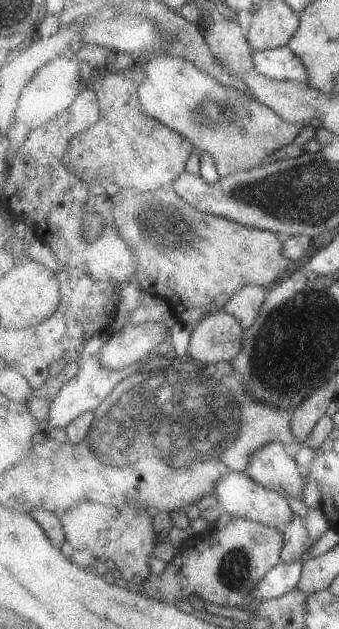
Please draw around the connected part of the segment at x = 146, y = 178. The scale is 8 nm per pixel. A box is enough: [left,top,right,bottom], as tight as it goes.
[63,61,194,190]

